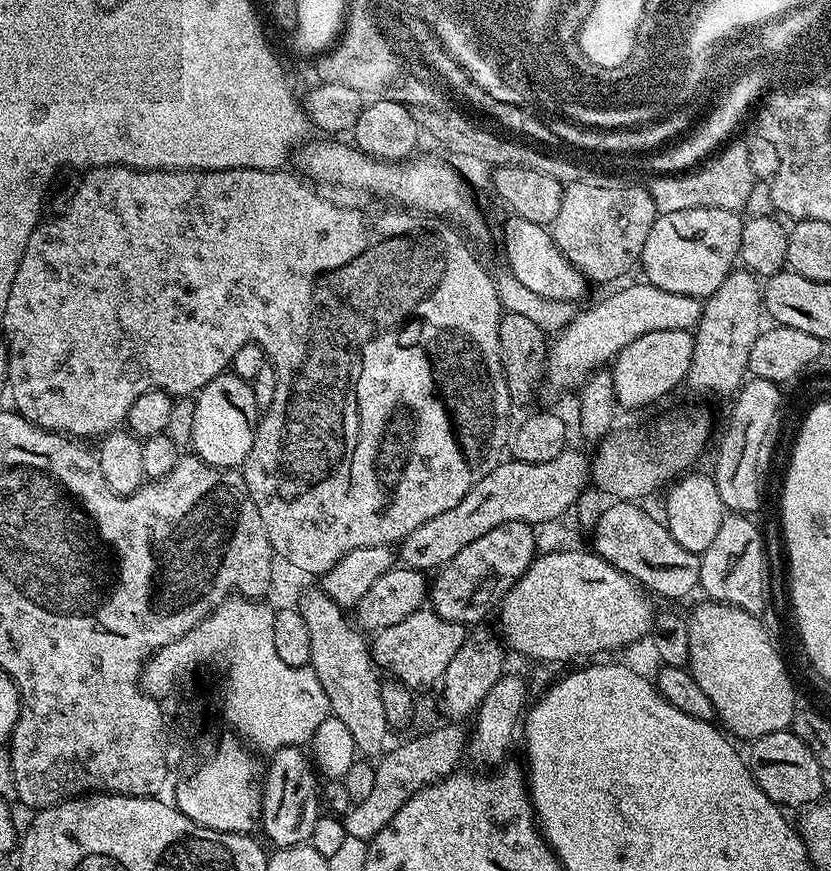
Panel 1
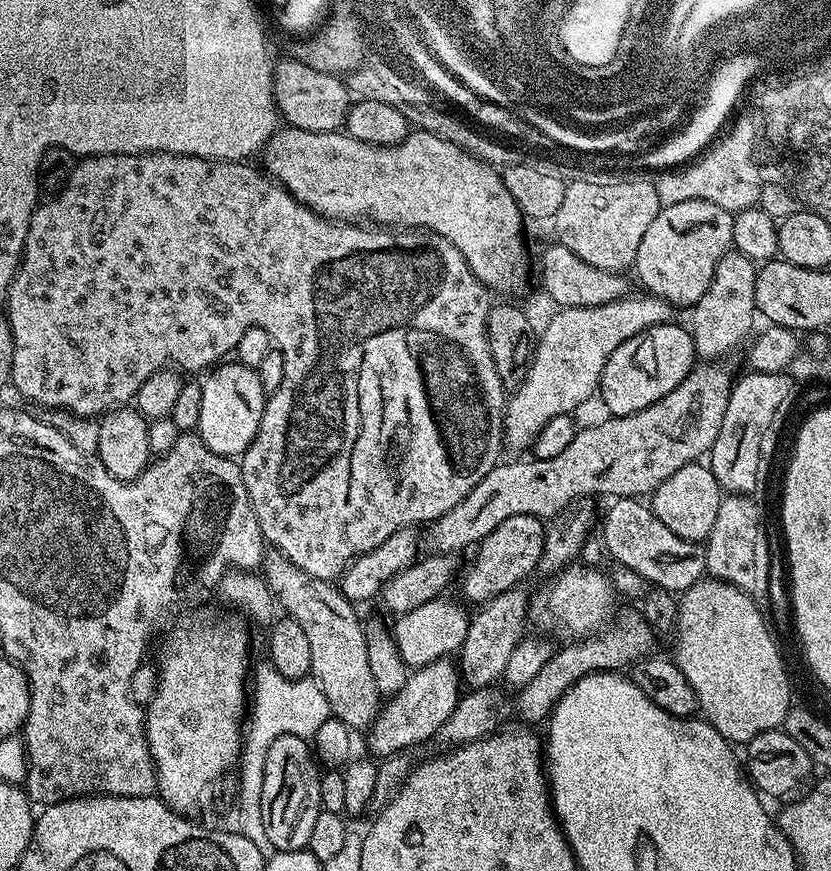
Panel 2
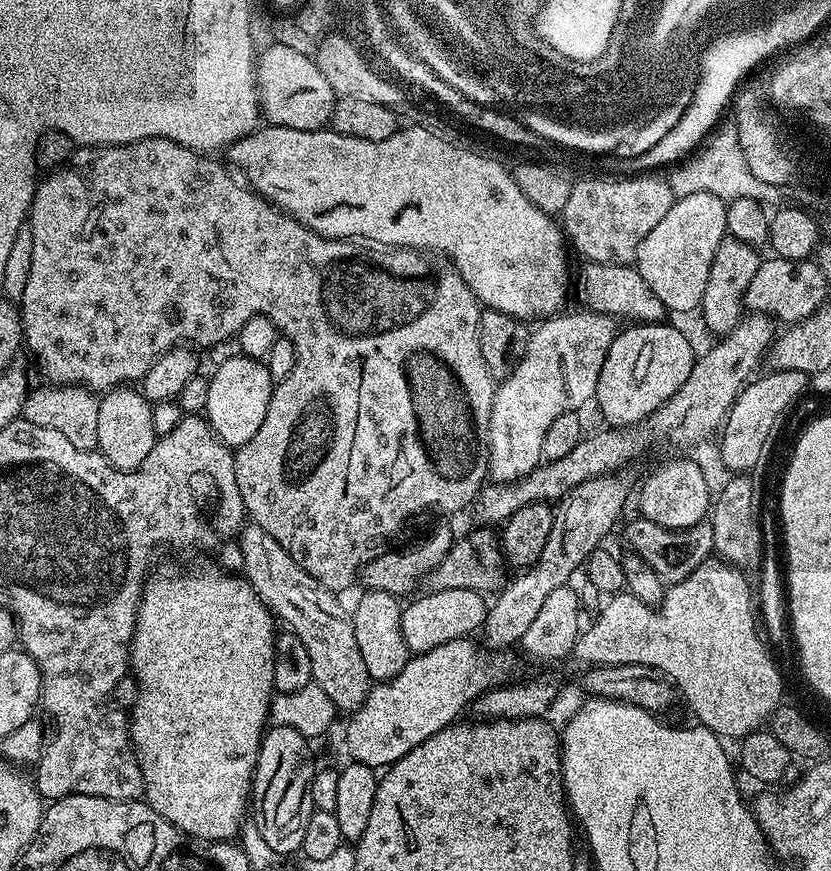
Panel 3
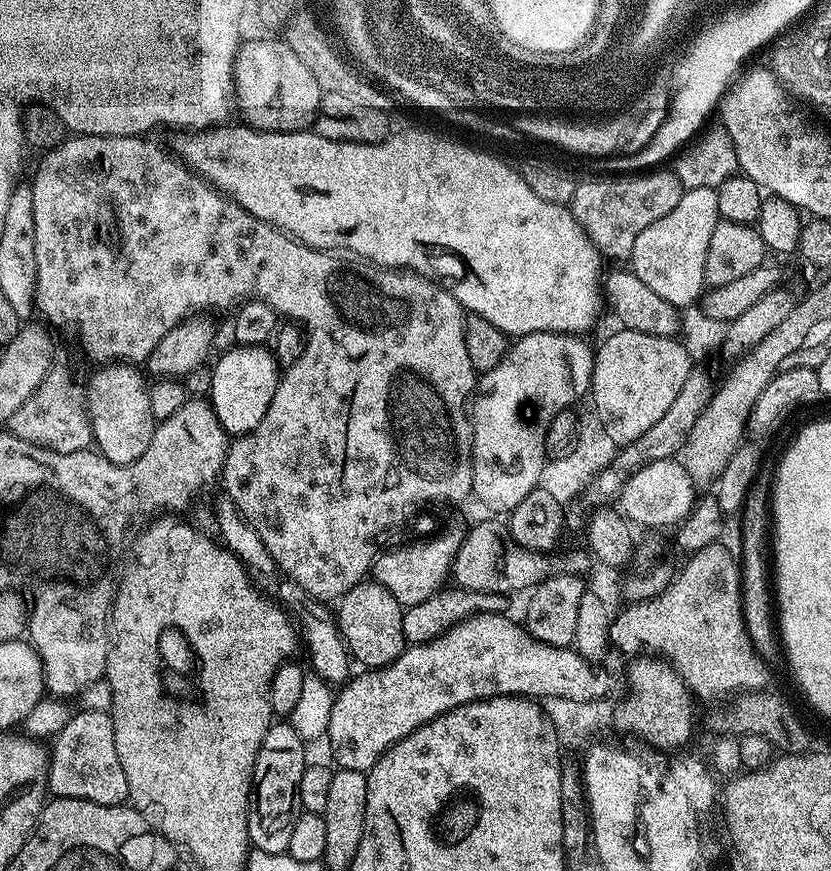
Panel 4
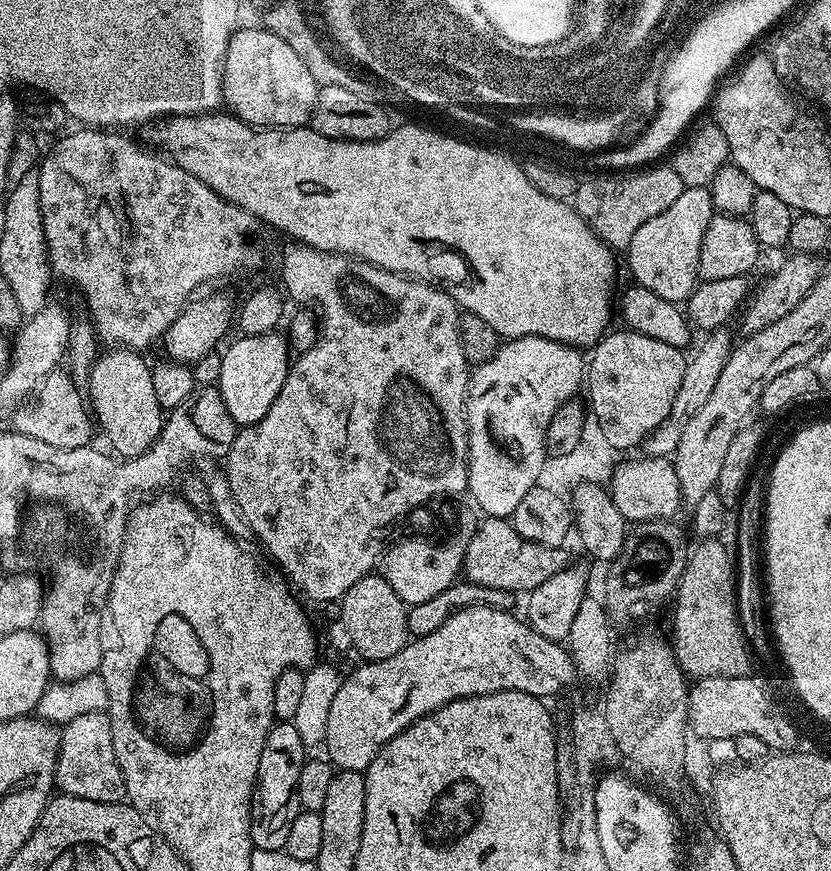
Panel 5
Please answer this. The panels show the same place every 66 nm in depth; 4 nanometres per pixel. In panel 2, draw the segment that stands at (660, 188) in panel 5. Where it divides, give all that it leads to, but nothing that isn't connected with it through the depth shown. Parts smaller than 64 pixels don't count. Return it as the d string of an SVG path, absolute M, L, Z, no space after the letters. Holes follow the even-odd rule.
M594 179L567 181L562 206L554 217L555 239L578 254L582 262L590 262L598 270L623 273L635 265L638 245L661 210L658 190L651 179Z

